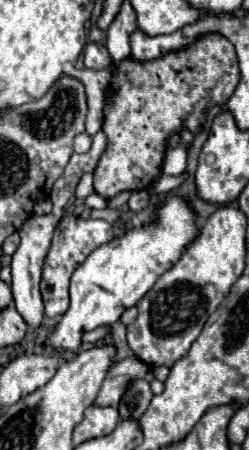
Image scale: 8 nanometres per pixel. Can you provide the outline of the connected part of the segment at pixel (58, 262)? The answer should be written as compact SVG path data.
M68 215L58 223L54 237L52 237L52 247L42 267L42 285L40 285L48 319L54 319L56 315L62 315L68 311L68 283L76 265L80 265L96 247L112 239L114 239L112 225L104 219L80 219L80 217Z

